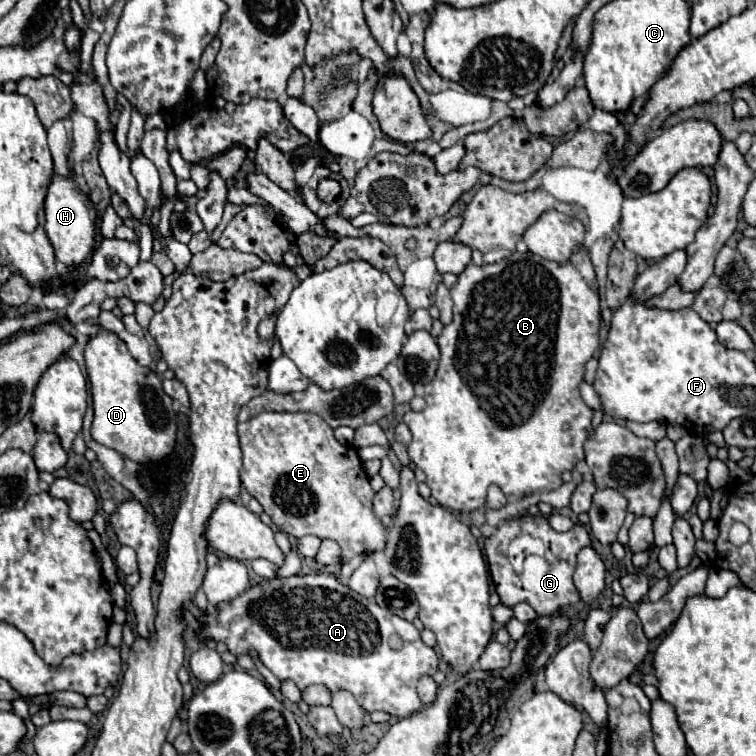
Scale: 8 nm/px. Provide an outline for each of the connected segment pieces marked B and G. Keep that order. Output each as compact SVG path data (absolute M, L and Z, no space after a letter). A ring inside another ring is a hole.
M577 250L577 254L571 256L567 266L551 264L549 260L535 256L531 252L513 252L509 258L497 262L497 264L483 264L475 266L469 264L461 274L459 282L451 288L451 298L455 302L453 306L453 322L443 328L441 336L437 338L439 350L441 350L441 360L439 360L439 370L437 376L431 384L425 386L425 410L423 412L407 412L403 422L409 426L413 434L413 442L409 444L409 458L417 468L425 472L425 484L431 488L433 498L451 510L461 510L461 512L471 512L477 510L481 504L485 504L485 494L491 484L497 484L503 494L511 496L529 496L539 490L555 490L563 484L561 474L565 470L573 470L579 460L585 458L583 454L583 444L585 438L589 438L591 432L591 416L593 410L585 406L585 402L579 396L579 384L583 382L585 374L585 364L593 358L597 346L599 346L599 292L597 292L597 280L595 280L595 270L589 260L589 254L583 250Z
M523 516L523 518L505 520L505 524L501 524L497 528L497 532L485 540L485 556L487 556L487 562L489 562L489 572L491 572L495 590L499 594L499 598L501 598L501 604L513 608L519 602L527 602L539 616L549 616L549 614L553 614L555 610L559 610L563 606L577 604L581 598L579 598L579 592L577 592L577 588L573 584L573 572L575 572L575 564L577 564L577 554L585 546L591 546L591 538L589 538L587 530L581 524L575 524L569 532L555 532L549 526L545 516ZM521 536L531 536L535 540L539 538L541 548L539 550L529 550L529 546L519 548L515 544L515 540L521 538Z

